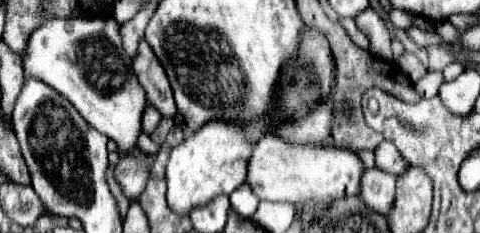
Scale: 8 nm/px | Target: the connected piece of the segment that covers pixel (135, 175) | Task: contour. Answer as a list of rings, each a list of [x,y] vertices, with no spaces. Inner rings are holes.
[[[134,148],[130,152],[130,156],[126,156],[124,160],[120,160],[116,164],[114,176],[126,198],[134,200],[142,194],[142,190],[146,188],[146,182],[150,178],[152,164],[154,164],[154,156],[138,150],[138,148]]]

